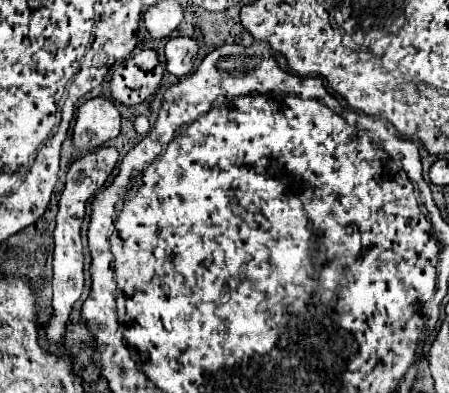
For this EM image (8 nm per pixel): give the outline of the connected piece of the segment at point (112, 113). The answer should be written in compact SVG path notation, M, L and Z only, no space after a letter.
M102 96L86 100L78 108L74 126L74 144L84 150L96 150L120 134L118 106Z

